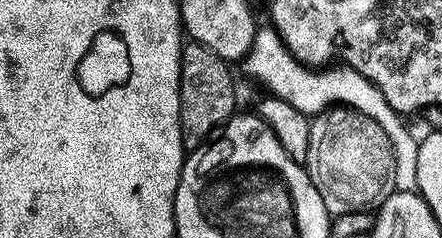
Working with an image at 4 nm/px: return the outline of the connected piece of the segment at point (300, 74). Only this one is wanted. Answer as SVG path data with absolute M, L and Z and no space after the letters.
M267 26L267 29L256 31L255 41L251 47L251 52L245 61L247 72L259 84L264 84L268 88L267 92L272 97L283 99L290 106L296 107L308 118L314 118L320 112L327 111L328 108L342 106L352 108L355 112L365 114L389 134L393 141L395 151L395 161L397 162L397 178L395 187L400 192L419 192L417 178L417 164L420 141L407 140L411 136L409 129L403 125L404 117L395 112L385 102L385 94L373 82L369 82L361 74L357 74L346 66L331 66L326 70L312 70L306 64L300 64L290 52L287 45L279 37L274 27Z

